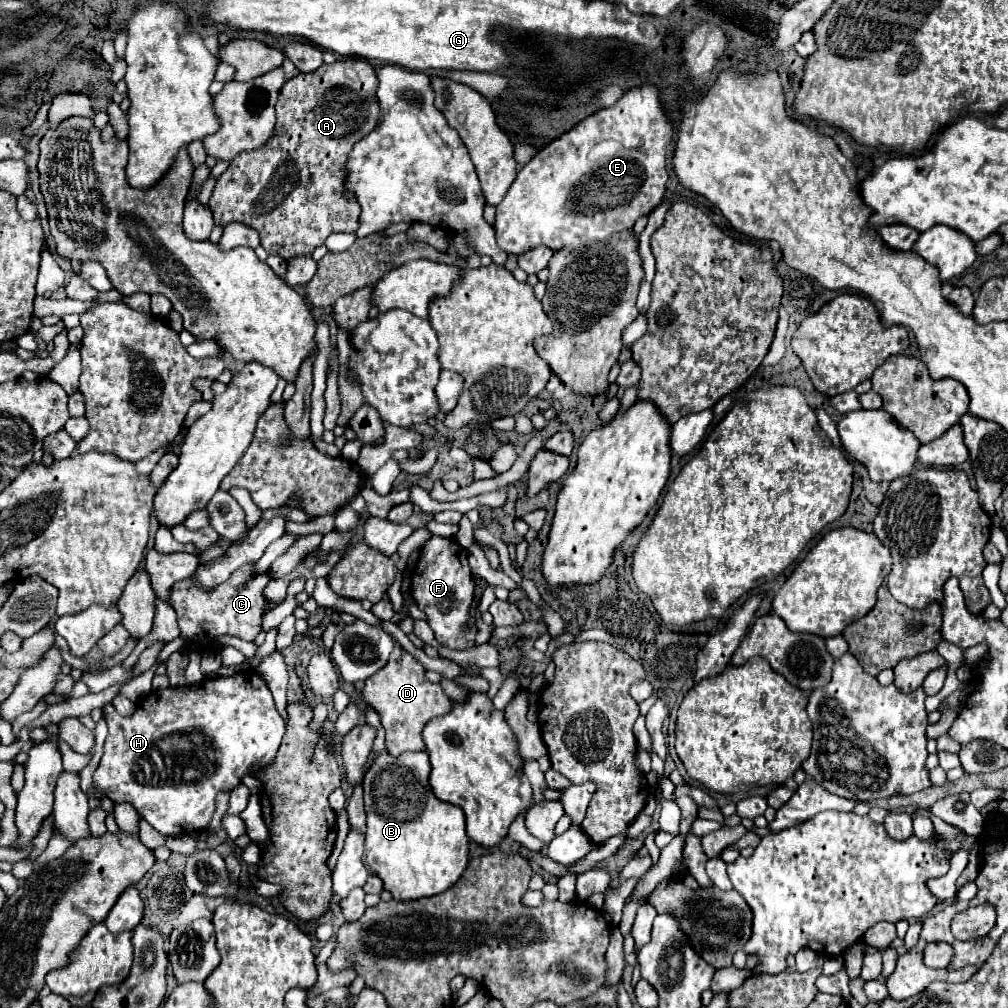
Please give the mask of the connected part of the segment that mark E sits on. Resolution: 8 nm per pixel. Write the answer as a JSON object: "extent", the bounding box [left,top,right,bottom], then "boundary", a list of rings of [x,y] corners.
{"extent":[497,84,675,254],"boundary":[[[641,84],[631,88],[619,98],[617,104],[603,108],[549,146],[539,150],[519,172],[509,186],[503,202],[497,206],[497,244],[503,252],[523,254],[527,248],[549,246],[551,250],[561,248],[583,248],[593,242],[605,242],[615,232],[631,232],[633,224],[641,216],[649,216],[655,206],[665,198],[667,190],[667,154],[675,136],[675,124],[667,116],[661,102],[661,88],[657,84]]]}

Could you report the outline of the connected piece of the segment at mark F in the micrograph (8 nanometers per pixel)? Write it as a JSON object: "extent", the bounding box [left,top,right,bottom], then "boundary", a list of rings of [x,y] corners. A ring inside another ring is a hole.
{"extent":[411,534,477,650],"boundary":[[[433,534],[421,548],[417,570],[411,576],[411,596],[417,606],[427,614],[427,622],[435,632],[435,640],[451,650],[469,650],[475,646],[477,628],[471,624],[469,610],[473,604],[475,580],[467,562],[467,550],[455,540]],[[417,590],[417,596],[415,596]]]}

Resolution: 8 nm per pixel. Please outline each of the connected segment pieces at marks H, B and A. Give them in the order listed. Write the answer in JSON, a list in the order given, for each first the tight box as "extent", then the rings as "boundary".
[{"extent":[89,672,285,836],"boundary":[[[237,672],[235,676],[215,676],[215,678],[205,678],[199,684],[193,686],[177,686],[177,688],[165,688],[165,690],[153,690],[145,700],[141,700],[137,704],[137,710],[133,712],[133,716],[123,718],[119,716],[111,704],[107,704],[105,708],[107,714],[107,724],[109,724],[109,734],[103,746],[103,758],[99,762],[99,768],[93,774],[93,798],[89,800],[89,808],[97,808],[99,806],[99,790],[103,790],[113,802],[131,802],[135,806],[135,810],[141,814],[141,818],[145,818],[155,830],[159,830],[161,834],[167,836],[177,836],[177,834],[193,834],[195,830],[203,830],[207,828],[207,824],[211,822],[213,814],[215,814],[215,800],[219,792],[229,792],[233,788],[237,788],[241,784],[241,778],[247,774],[259,774],[263,772],[277,756],[281,738],[285,734],[285,724],[281,720],[281,716],[275,710],[275,700],[273,694],[267,686],[267,682],[257,674],[257,672]]]},{"extent":[363,750,469,900],"boundary":[[[425,750],[421,752],[403,752],[401,756],[391,756],[387,752],[383,752],[381,756],[377,756],[377,760],[371,764],[371,768],[367,770],[365,774],[365,780],[363,780],[363,790],[365,790],[365,812],[367,812],[367,838],[365,838],[365,866],[371,874],[377,874],[383,882],[385,882],[385,888],[393,894],[395,900],[417,900],[417,898],[425,898],[425,896],[435,896],[435,894],[441,894],[445,892],[447,888],[451,888],[465,872],[467,864],[469,864],[469,836],[465,832],[465,814],[459,806],[453,806],[449,802],[441,802],[431,786],[429,786],[429,756]]]},{"extent":[209,74,379,260],"boundary":[[[297,74],[287,80],[275,104],[277,124],[271,140],[251,152],[241,152],[231,160],[225,174],[219,176],[209,208],[217,224],[233,220],[255,228],[261,236],[261,246],[267,254],[279,254],[289,260],[295,256],[311,254],[333,232],[355,232],[359,218],[359,204],[355,194],[345,188],[345,162],[353,146],[365,138],[379,124],[379,102],[373,96],[361,98],[345,90],[329,90],[327,82],[315,82],[309,74]]]}]

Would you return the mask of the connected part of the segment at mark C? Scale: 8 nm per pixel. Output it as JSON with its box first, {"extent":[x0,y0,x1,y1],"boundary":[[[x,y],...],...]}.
{"extent":[169,562,271,648],"boundary":[[[255,562],[241,566],[231,574],[229,580],[215,588],[199,586],[195,576],[175,582],[169,590],[169,602],[177,612],[181,638],[185,638],[185,648],[193,648],[195,642],[207,644],[205,648],[209,648],[209,644],[221,636],[237,636],[241,640],[253,642],[261,632],[263,608],[267,606],[263,588],[269,582],[271,582],[269,572],[263,574],[255,572]]]}

